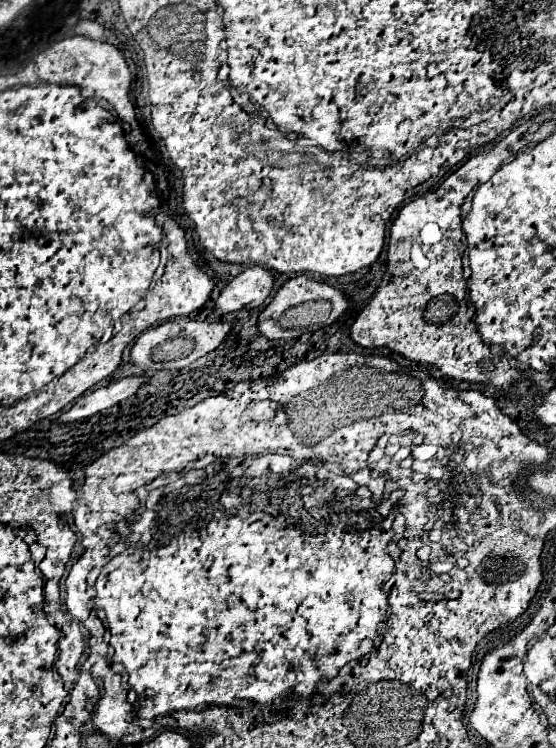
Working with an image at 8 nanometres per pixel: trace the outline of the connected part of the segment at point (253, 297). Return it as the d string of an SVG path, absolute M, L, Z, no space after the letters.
M250 267L238 273L218 295L214 311L230 313L238 309L254 309L264 303L274 285L272 275L264 267Z

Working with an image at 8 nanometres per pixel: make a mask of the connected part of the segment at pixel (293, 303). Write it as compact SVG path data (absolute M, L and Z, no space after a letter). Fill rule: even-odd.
M304 275L288 279L272 297L270 305L266 305L258 315L258 335L264 335L272 341L290 341L298 339L304 333L322 329L330 323L334 323L348 307L348 299L334 287L326 283L312 281Z

